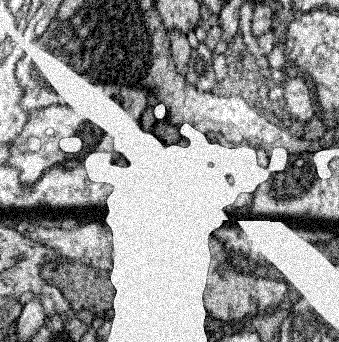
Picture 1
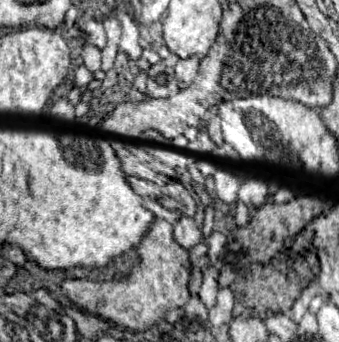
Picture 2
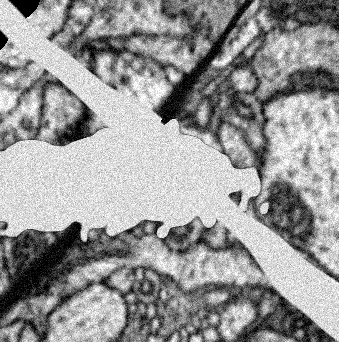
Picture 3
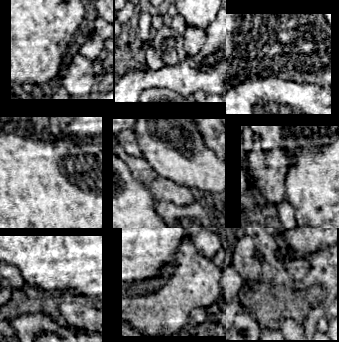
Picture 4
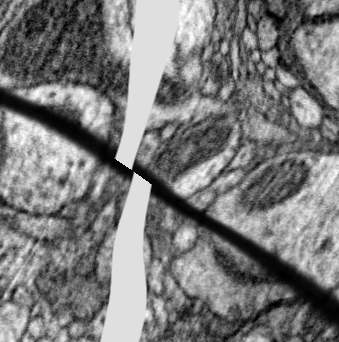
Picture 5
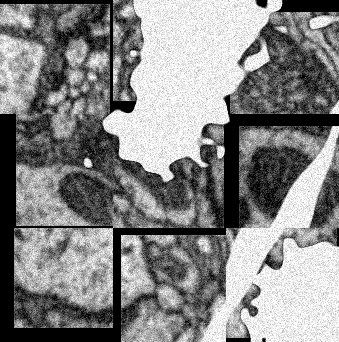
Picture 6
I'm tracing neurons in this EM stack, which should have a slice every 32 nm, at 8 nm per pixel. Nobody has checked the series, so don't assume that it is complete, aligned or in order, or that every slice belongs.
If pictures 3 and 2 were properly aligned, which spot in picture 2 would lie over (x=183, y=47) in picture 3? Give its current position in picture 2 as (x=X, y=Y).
(x=281, y=232)

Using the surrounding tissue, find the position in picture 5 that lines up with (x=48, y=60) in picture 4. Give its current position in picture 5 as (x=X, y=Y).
(x=329, y=91)

